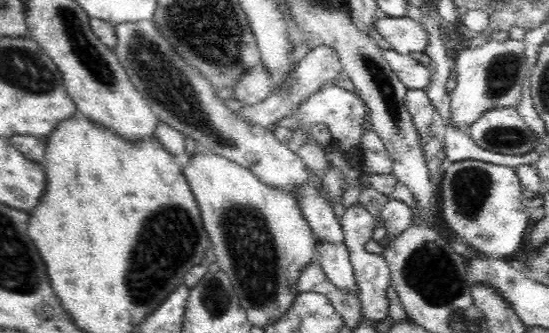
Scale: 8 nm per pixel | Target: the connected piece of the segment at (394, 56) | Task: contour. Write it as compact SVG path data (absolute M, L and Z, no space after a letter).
M380 48L379 50L381 50L381 54L393 68L399 80L403 82L403 86L407 87L407 90L426 90L430 85L432 75L429 67L422 65L413 57L410 57L409 54L403 55L393 49L385 50Z

